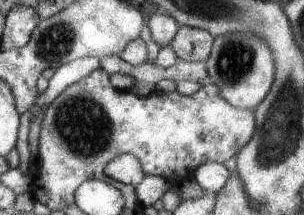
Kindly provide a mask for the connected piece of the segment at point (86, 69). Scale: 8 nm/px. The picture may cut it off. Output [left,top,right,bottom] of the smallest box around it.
[35,56,100,109]

